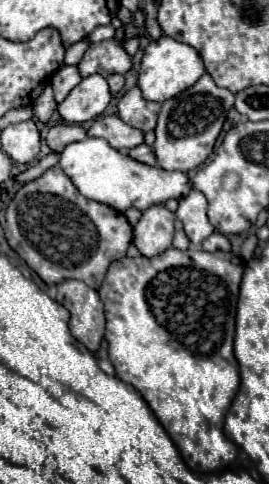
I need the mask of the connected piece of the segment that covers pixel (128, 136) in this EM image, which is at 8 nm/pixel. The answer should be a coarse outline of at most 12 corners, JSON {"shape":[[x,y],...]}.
{"shape":[[118,116],[94,120],[88,136],[108,140],[116,150],[144,142],[144,132]]}

